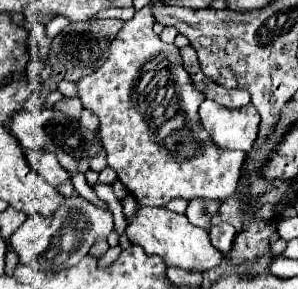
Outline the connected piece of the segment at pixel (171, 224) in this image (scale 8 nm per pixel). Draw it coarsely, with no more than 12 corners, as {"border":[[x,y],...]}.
{"border":[[140,207],[126,235],[168,267],[222,263],[208,231],[164,207]]}

